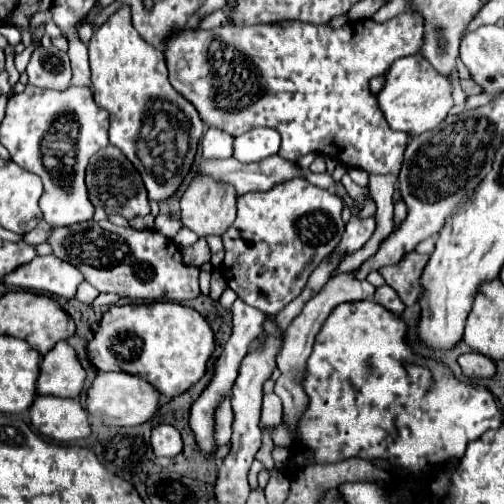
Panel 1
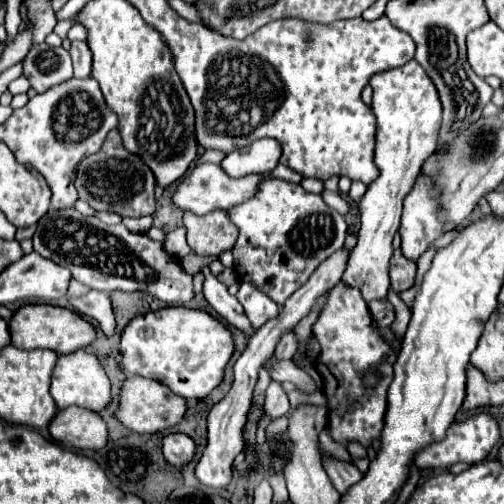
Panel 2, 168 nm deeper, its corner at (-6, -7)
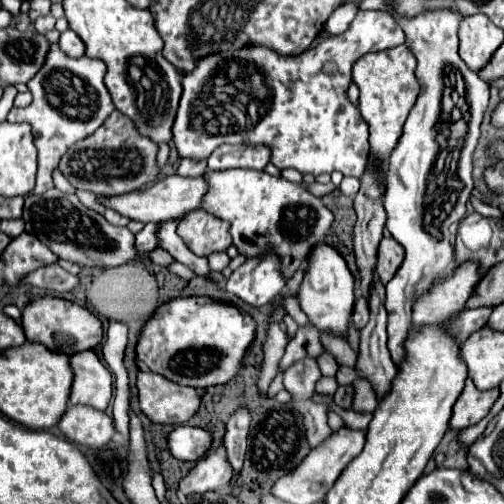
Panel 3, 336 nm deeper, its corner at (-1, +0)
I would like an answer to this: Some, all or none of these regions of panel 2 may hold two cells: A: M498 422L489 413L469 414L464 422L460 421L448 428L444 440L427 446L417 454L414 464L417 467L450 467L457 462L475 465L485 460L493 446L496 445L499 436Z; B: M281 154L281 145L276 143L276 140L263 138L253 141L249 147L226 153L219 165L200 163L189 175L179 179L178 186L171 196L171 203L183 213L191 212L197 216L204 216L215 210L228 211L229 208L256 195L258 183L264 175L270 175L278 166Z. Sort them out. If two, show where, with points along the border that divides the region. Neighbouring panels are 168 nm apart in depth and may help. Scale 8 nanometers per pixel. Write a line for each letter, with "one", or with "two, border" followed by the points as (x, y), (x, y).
A: one
B: two, border (217, 165), (233, 177), (253, 173), (262, 176)

